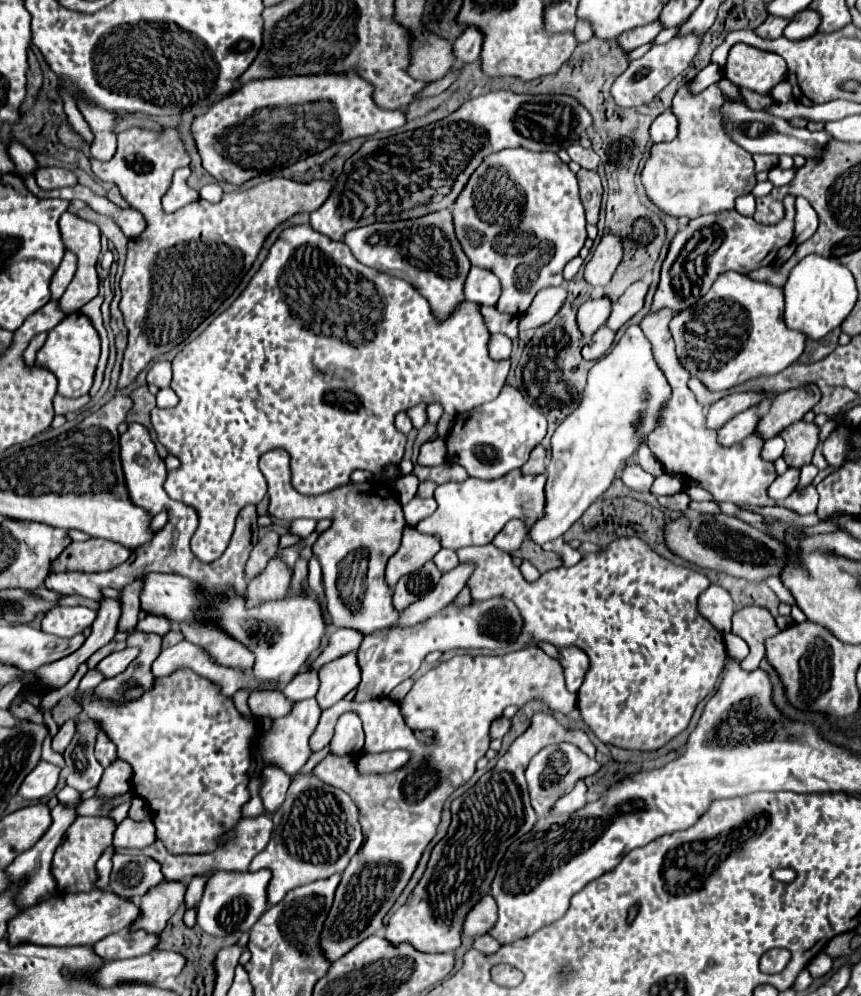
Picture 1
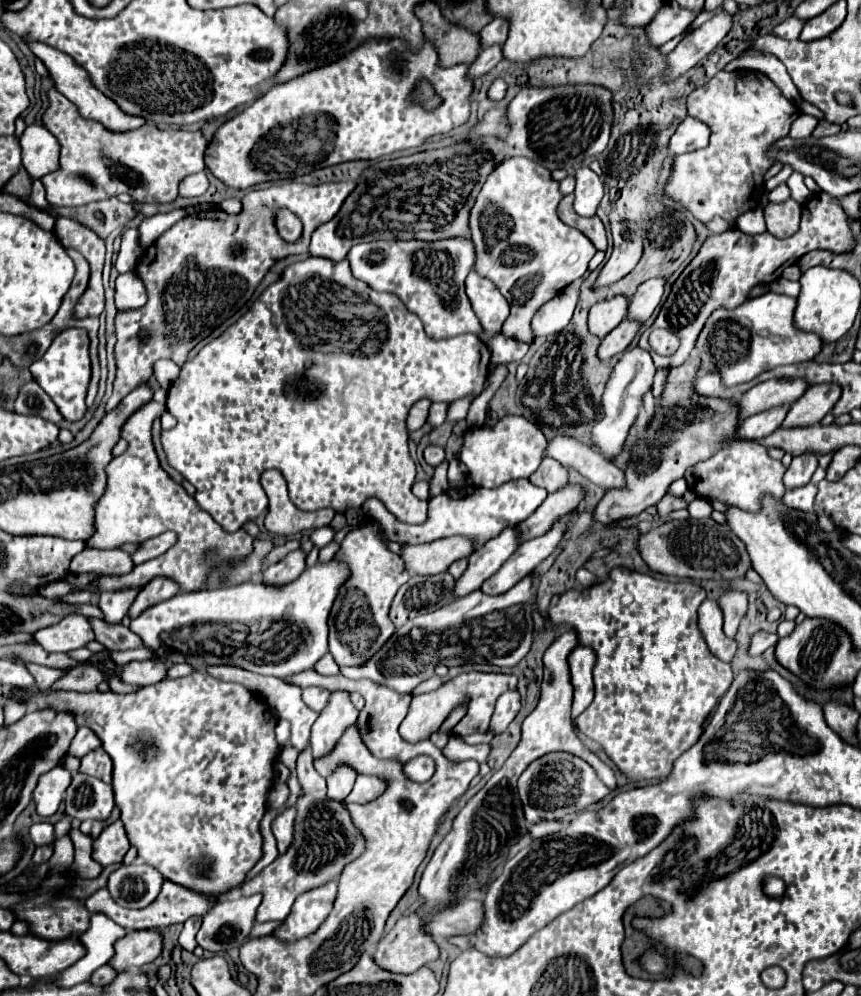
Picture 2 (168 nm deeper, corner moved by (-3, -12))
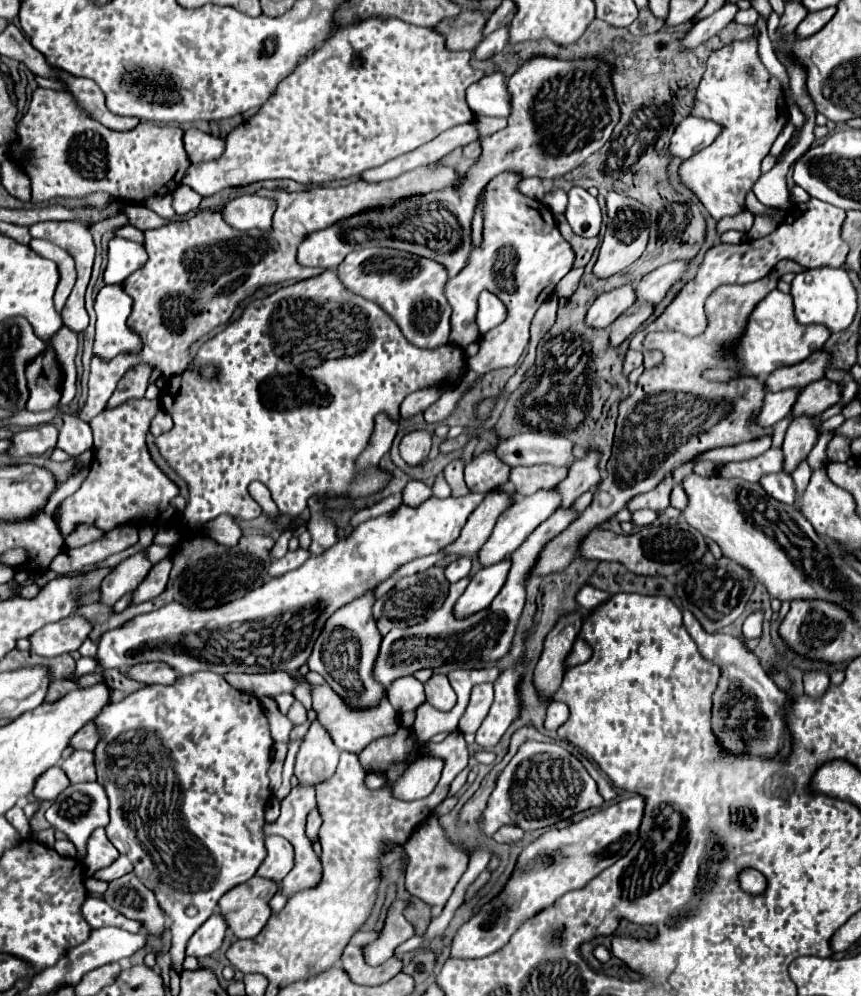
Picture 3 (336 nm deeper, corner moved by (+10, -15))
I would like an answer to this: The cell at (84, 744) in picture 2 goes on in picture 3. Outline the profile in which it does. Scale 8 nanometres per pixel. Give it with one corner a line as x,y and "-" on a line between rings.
88,723
86,727
82,727
70,741
70,745
74,749
86,749
86,751
94,751
96,743
98,743
98,727
96,723

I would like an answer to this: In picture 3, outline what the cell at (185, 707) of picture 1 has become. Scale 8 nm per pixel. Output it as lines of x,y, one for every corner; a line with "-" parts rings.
192,673
182,675
176,679
174,685
148,685
140,691
134,691
120,703
110,703
102,709
102,713
96,717
96,725
100,731
100,741
94,749
96,755
96,775
98,783
104,787
108,799
110,799
110,823
106,825
106,835
112,841
112,845
120,851
120,855
126,855
134,863
134,873
142,883
154,891
162,911
168,915
170,931
172,931
172,945
170,945
170,961
172,969
182,975
184,957
186,957
186,943
194,935
194,931
216,913
218,899
230,891
236,885
246,883
252,879
262,865
266,857
264,847
264,811
266,803
272,799
270,793
270,781
268,781
268,767
272,763
272,737
268,731
268,721
262,711
262,703
254,695
246,695
244,691
234,689
226,683
222,675
216,673

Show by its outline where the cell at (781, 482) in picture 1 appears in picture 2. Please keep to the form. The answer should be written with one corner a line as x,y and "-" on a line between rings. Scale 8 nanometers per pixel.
803,454
803,456
793,458
793,462
787,468
785,478
783,478
785,488
791,490
791,488
805,486
811,480
815,470
817,470
817,456
815,454

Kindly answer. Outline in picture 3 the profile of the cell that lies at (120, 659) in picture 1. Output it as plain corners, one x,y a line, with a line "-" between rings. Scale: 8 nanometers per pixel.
138,663
130,669
126,669
124,675
132,677
136,681
142,681
146,685
154,685
154,683
170,685
178,677
178,673
172,667
166,667
166,663

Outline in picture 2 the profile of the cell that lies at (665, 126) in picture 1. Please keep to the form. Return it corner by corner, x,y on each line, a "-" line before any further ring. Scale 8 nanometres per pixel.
685,118
675,134
669,140
669,152
671,154
685,154
685,152
693,152
699,150
703,146
707,146
709,142
709,130
703,122
695,120
695,118

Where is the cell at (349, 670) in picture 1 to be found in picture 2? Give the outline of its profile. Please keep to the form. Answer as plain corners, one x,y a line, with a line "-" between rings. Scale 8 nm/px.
335,690
329,696
327,706
321,710
321,714
311,730
313,756
327,754
337,744
337,740
341,738
345,728
357,720
359,712
353,706
349,696
351,694
347,690

